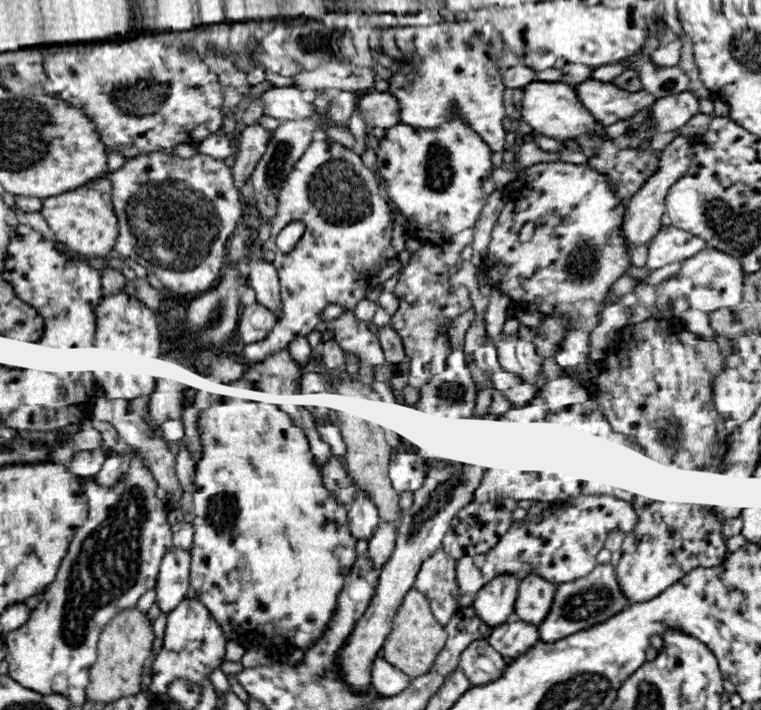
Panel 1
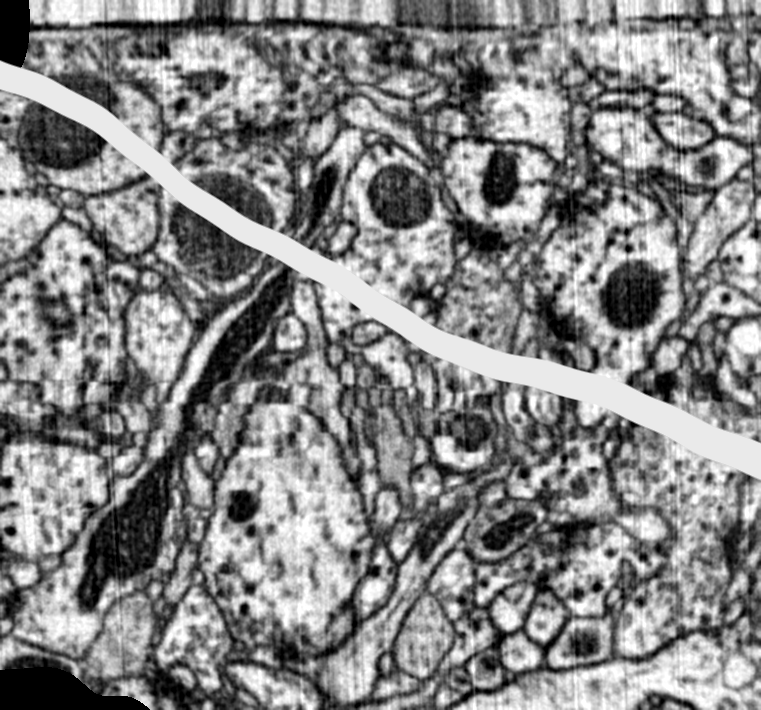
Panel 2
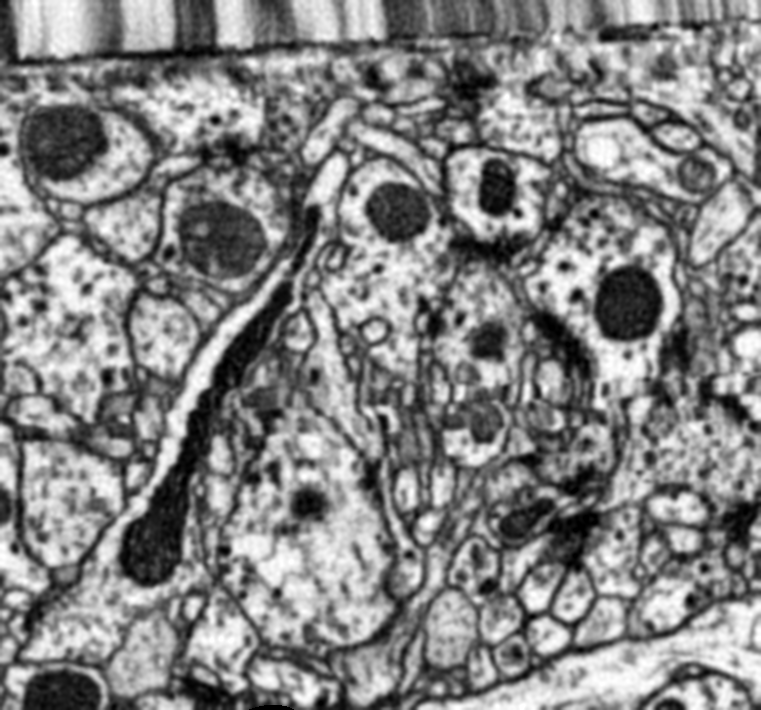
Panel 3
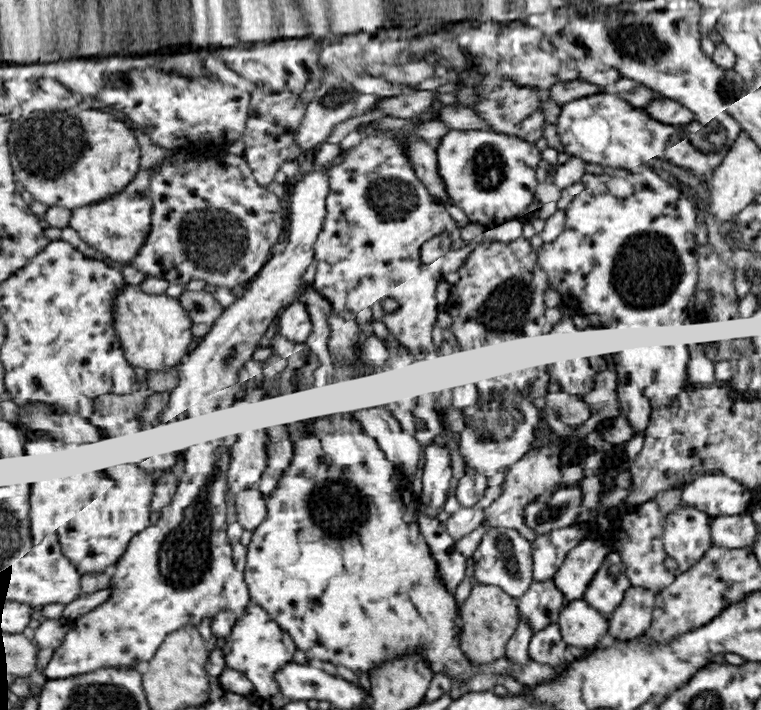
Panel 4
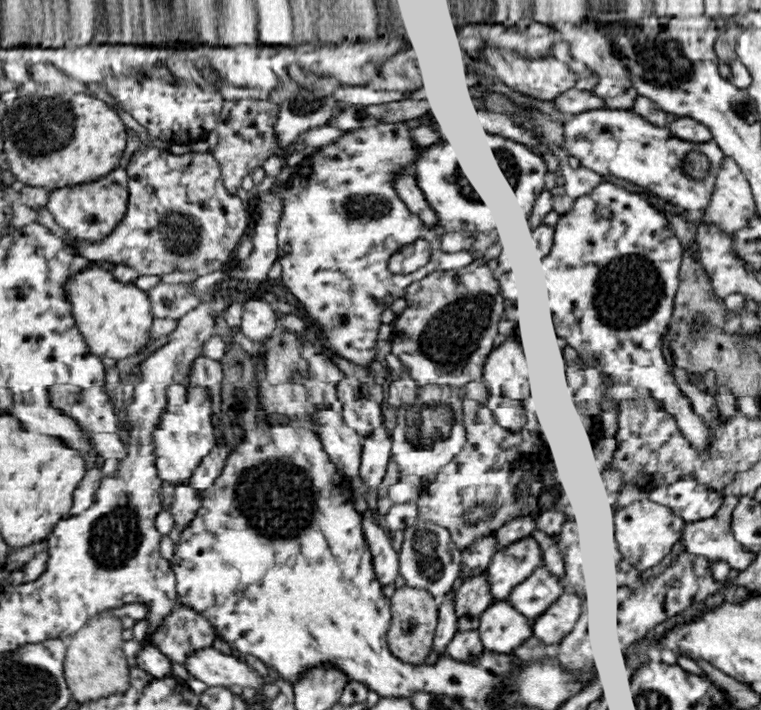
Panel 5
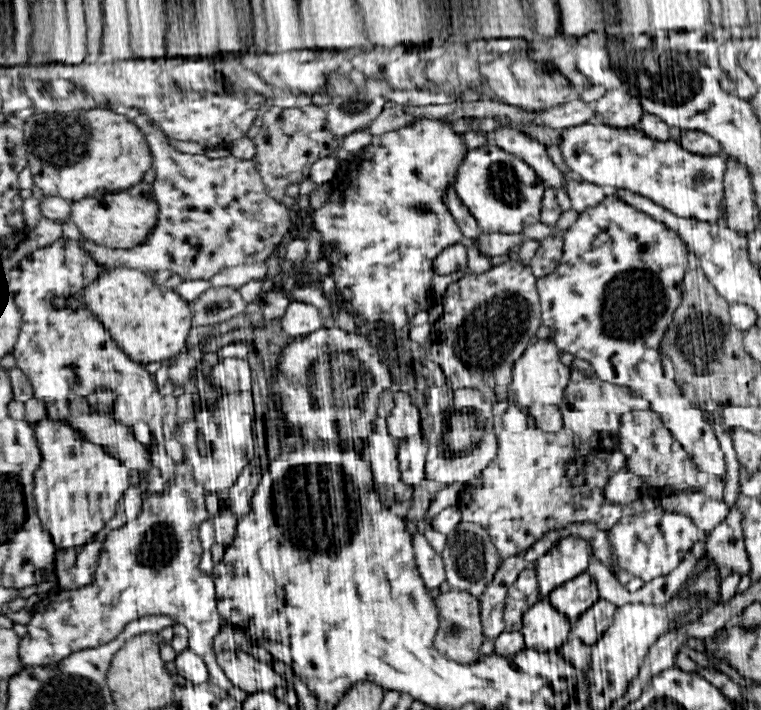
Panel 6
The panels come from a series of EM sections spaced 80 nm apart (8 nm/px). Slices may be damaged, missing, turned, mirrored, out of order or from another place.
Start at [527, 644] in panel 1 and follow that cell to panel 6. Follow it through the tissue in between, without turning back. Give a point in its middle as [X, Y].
[544, 629]

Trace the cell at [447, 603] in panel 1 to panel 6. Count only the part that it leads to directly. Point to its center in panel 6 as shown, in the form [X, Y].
[471, 559]

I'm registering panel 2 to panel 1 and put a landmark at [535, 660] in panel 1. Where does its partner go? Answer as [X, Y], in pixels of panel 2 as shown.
[536, 685]

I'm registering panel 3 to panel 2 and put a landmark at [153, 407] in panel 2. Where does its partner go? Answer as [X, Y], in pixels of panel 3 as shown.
[166, 413]

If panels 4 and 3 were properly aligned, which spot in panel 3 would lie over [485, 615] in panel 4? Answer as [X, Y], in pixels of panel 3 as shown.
[452, 620]

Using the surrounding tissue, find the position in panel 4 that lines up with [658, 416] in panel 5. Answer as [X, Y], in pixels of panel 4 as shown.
[686, 412]

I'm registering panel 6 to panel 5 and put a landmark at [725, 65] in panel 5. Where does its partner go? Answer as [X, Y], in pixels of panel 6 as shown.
[728, 75]

